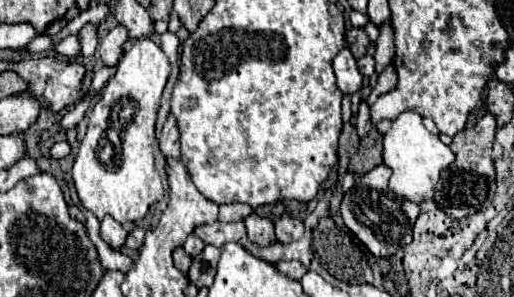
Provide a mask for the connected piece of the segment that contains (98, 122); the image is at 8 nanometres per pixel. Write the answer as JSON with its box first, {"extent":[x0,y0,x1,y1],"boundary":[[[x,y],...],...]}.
{"extent":[72,38,170,222],"boundary":[[[150,38],[138,40],[120,60],[116,74],[106,82],[102,88],[92,114],[88,122],[88,130],[84,140],[80,142],[74,168],[72,168],[72,178],[76,184],[78,198],[86,210],[96,214],[98,220],[102,220],[106,214],[112,216],[116,222],[136,222],[146,216],[150,206],[158,202],[164,196],[162,180],[160,174],[154,166],[154,124],[156,124],[156,112],[160,106],[160,96],[166,86],[166,80],[170,76],[170,62],[166,54],[156,46]]]}

